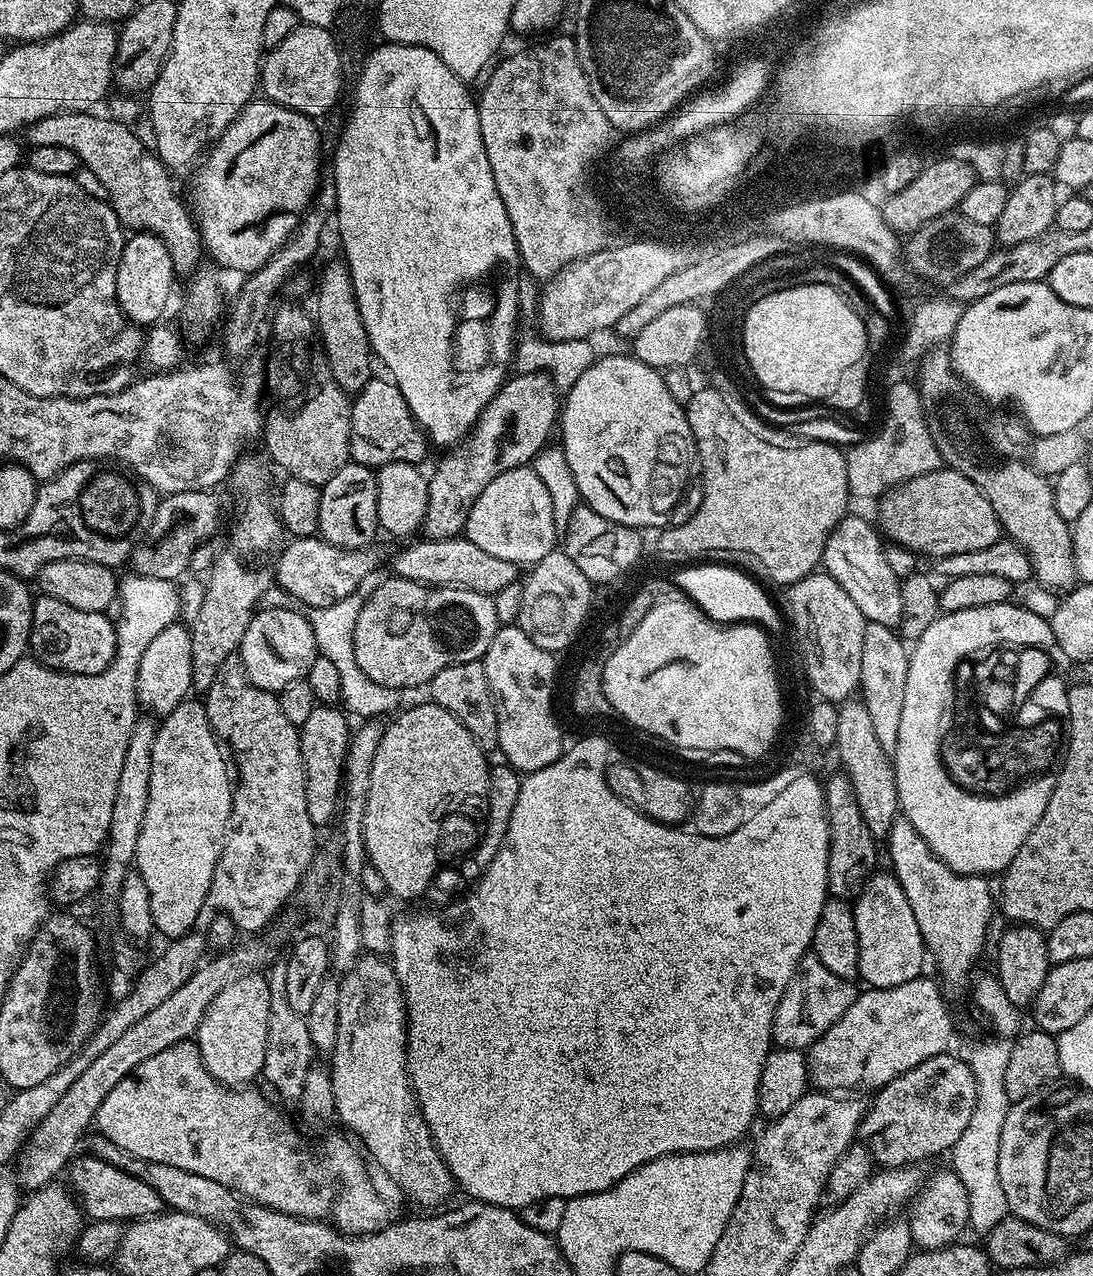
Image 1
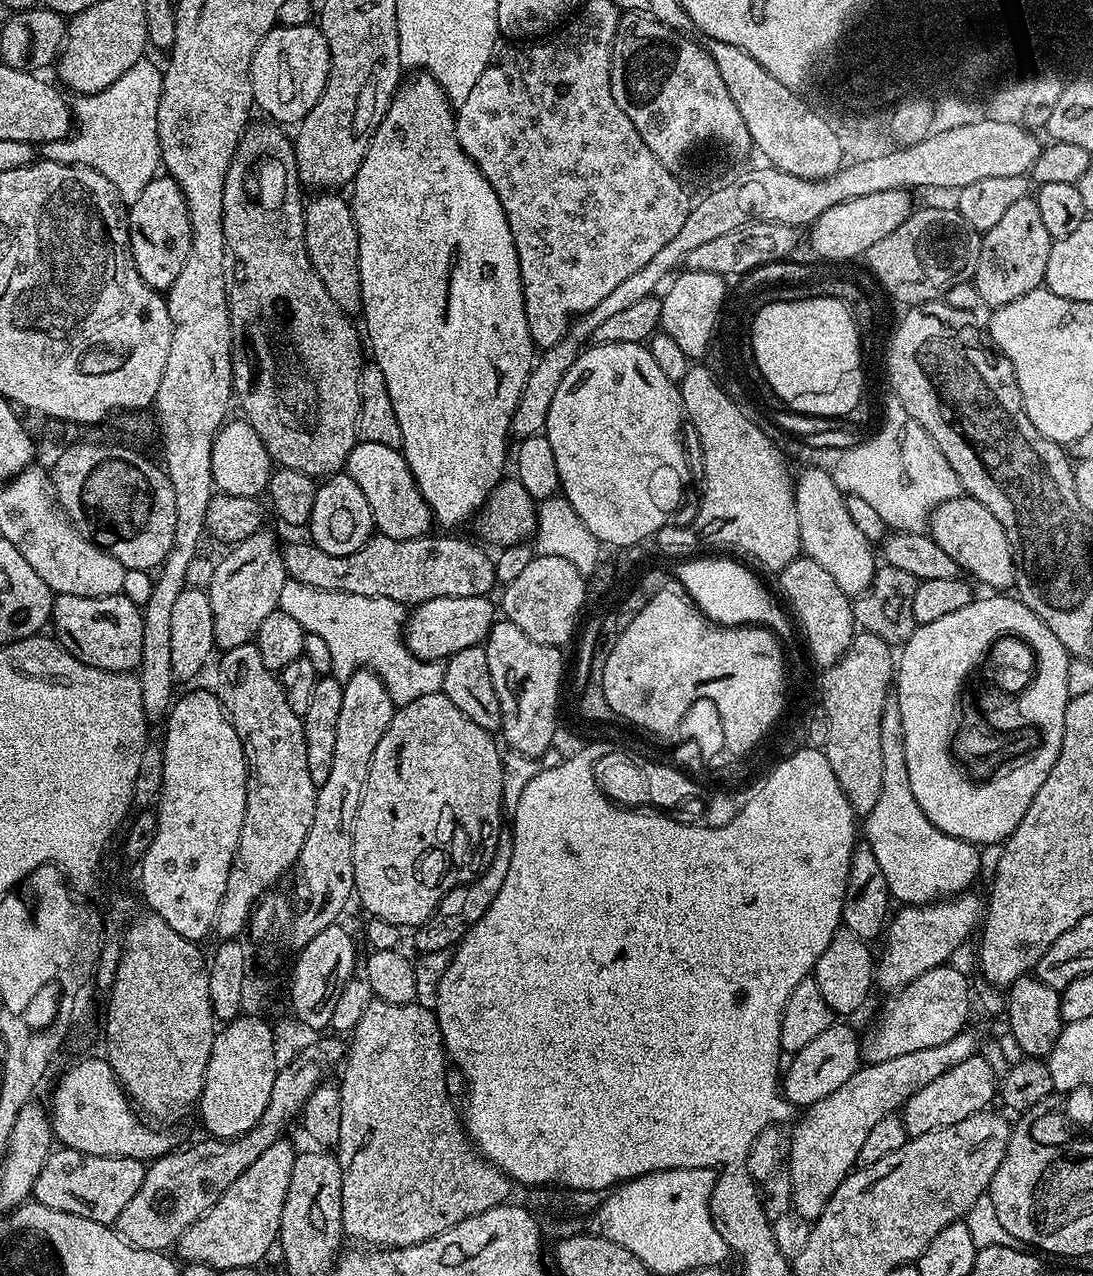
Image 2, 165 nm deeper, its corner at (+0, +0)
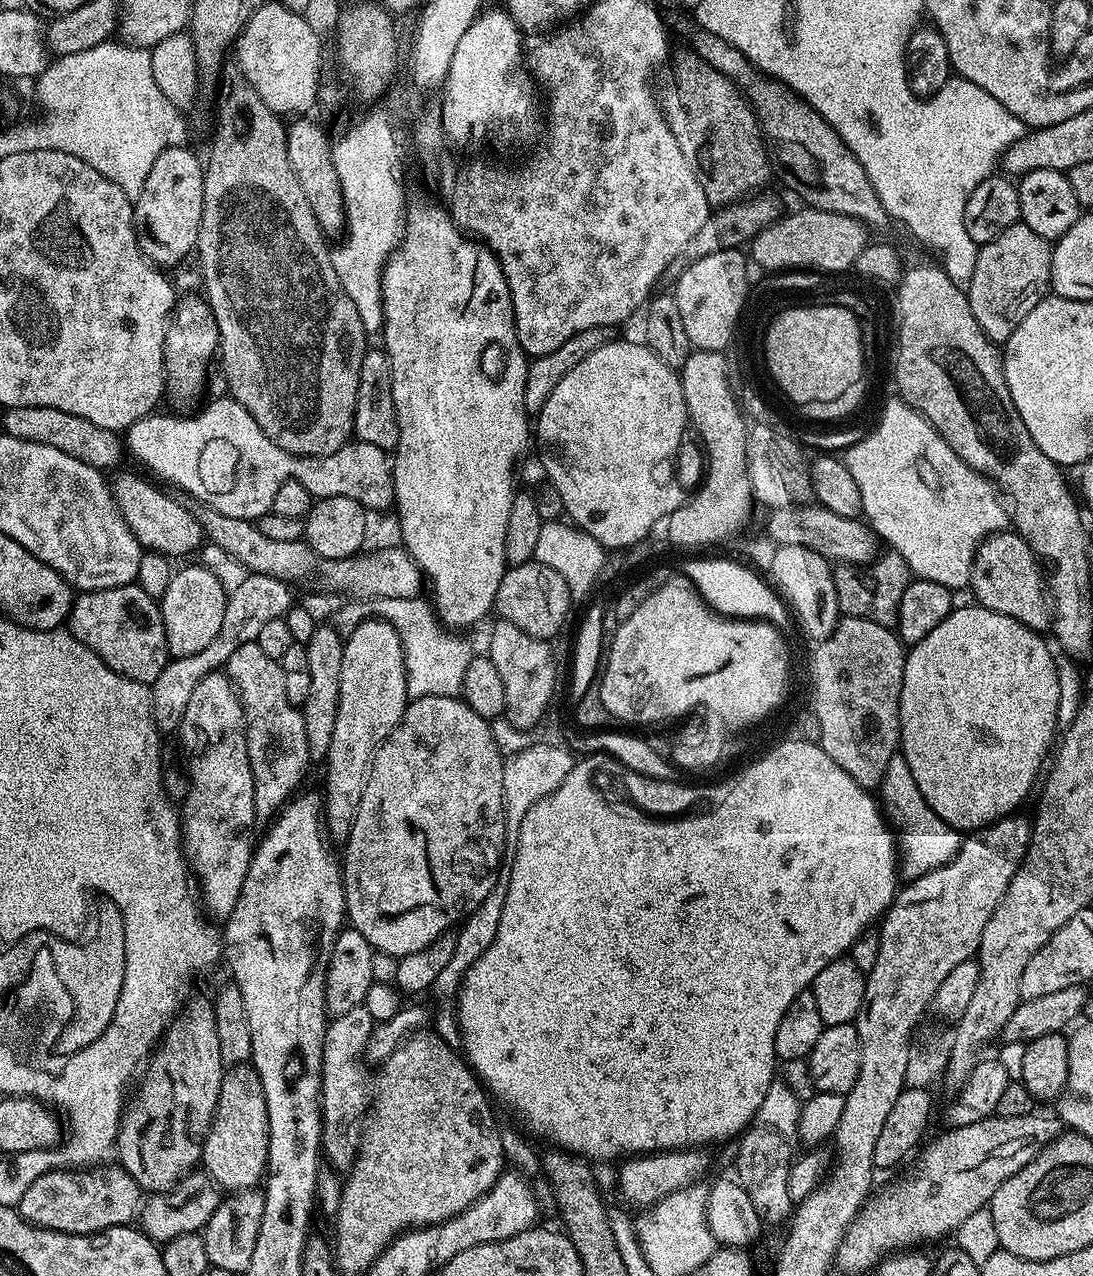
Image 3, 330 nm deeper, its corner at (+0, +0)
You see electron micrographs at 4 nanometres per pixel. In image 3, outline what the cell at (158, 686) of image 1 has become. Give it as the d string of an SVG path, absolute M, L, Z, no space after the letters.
M188 564L185 568L177 567L170 578L170 586L166 586L166 594L162 594L159 600L162 622L166 626L166 646L169 657L189 656L198 654L198 650L204 649L218 634L222 626L222 617L226 611L228 592L224 584L208 568L200 564Z

